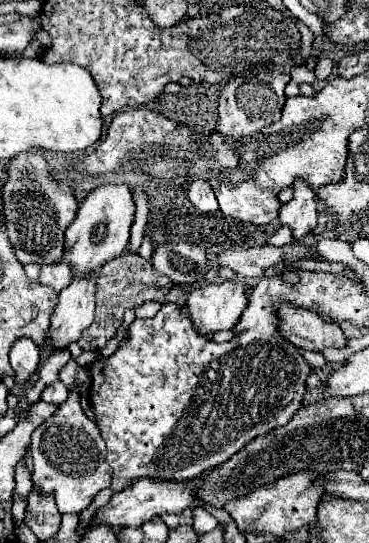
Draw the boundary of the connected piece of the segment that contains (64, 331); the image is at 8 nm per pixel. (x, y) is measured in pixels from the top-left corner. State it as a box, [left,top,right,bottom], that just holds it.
[48,277,96,349]

